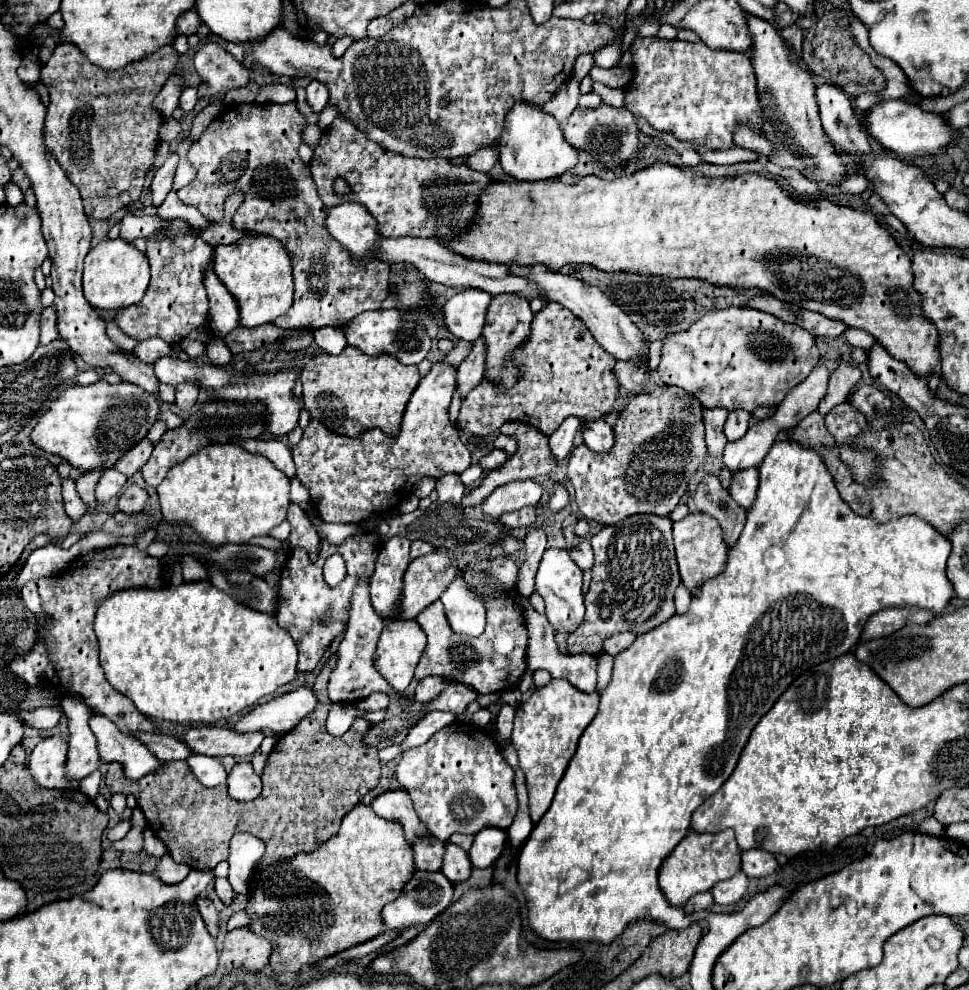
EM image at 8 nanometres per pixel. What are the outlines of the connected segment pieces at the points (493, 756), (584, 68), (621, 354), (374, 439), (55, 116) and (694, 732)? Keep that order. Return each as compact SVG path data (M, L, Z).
M471 723L447 725L435 731L435 735L425 745L405 751L401 755L401 761L397 763L395 777L403 785L403 789L411 795L415 811L419 819L427 825L429 833L441 841L447 841L453 833L477 835L485 827L509 829L517 813L517 797L515 797L515 785L513 785L515 771L503 759L491 735L485 733L483 727L475 727Z
M581 55L577 57L577 63L575 63L575 69L573 69L573 75L577 81L581 81L593 67L593 55Z
M511 265L509 269L515 269L515 273L523 273L523 277L531 277L531 281L539 281L539 289L547 289L547 295L551 297L551 301L557 301L557 303L565 305L571 313L575 313L575 317L579 317L585 323L585 327L593 333L593 337L597 339L597 343L607 353L611 353L615 359L619 359L619 361L631 361L631 363L641 363L647 357L649 341L645 339L643 331L599 287L585 285L583 281L575 279L573 275L551 273L549 269L543 269L543 267L523 269L519 265Z
M445 361L433 363L407 403L397 437L387 437L381 429L371 429L351 439L331 433L315 419L307 425L301 443L295 445L291 453L297 465L297 479L309 489L317 513L325 521L357 523L375 513L387 513L387 509L395 509L395 505L407 499L423 477L439 479L447 473L461 475L471 465L469 449L449 423L455 373L457 369Z
M61 43L43 65L41 83L51 93L45 117L47 151L79 189L89 217L109 219L115 211L139 201L145 175L153 167L159 145L157 129L163 121L151 103L169 79L177 59L175 49L167 45L147 59L127 65L123 75L115 79L111 73L87 61L75 45Z
M795 441L773 443L763 463L759 465L759 491L753 505L747 511L747 523L739 541L733 547L729 547L725 569L713 579L707 579L697 591L691 593L691 605L687 613L681 613L681 615L675 613L663 625L651 629L649 633L637 635L637 639L625 651L615 655L611 681L601 691L599 711L595 719L587 725L579 741L579 749L575 757L571 759L567 773L563 775L563 781L557 787L557 793L553 797L549 811L535 825L535 829L531 831L531 835L521 847L521 853L517 857L519 885L523 887L527 895L529 923L535 929L535 933L547 941L567 939L567 941L611 943L621 935L621 931L629 923L645 917L645 911L649 911L651 919L663 921L663 925L667 925L669 929L683 929L695 921L707 919L709 911L693 913L687 917L679 907L673 907L665 899L657 881L657 873L663 859L687 835L691 827L693 811L731 777L733 769L737 767L739 755L749 741L751 731L755 729L759 719L775 705L775 701L785 693L791 681L795 681L801 673L805 673L813 665L819 665L823 661L849 653L861 639L861 631L873 613L887 607L905 607L905 605L927 607L935 611L937 615L943 613L949 599L953 597L951 581L947 579L947 571L945 571L949 555L951 555L951 545L947 537L939 535L929 521L915 515L905 515L887 523L877 523L871 517L861 517L839 497L835 483L831 481L831 475L827 473L827 467L823 465L823 461L819 461L817 453L803 449Z

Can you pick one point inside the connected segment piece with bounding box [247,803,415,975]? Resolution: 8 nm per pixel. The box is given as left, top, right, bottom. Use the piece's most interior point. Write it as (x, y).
(318, 904)

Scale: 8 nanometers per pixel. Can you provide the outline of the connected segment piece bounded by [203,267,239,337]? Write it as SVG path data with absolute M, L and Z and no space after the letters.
M207 267L203 275L203 285L207 289L209 299L209 321L215 335L225 337L229 331L233 331L239 325L239 305L227 293L227 287L215 277L213 269Z

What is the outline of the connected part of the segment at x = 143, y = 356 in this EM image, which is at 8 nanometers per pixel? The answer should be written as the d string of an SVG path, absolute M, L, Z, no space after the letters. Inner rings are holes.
M155 337L155 339L147 339L147 341L141 341L135 349L133 349L133 355L143 361L143 363L149 363L153 365L157 359L161 357L170 356L173 358L178 358L183 361L189 360L189 356L185 352L175 353L163 339Z

